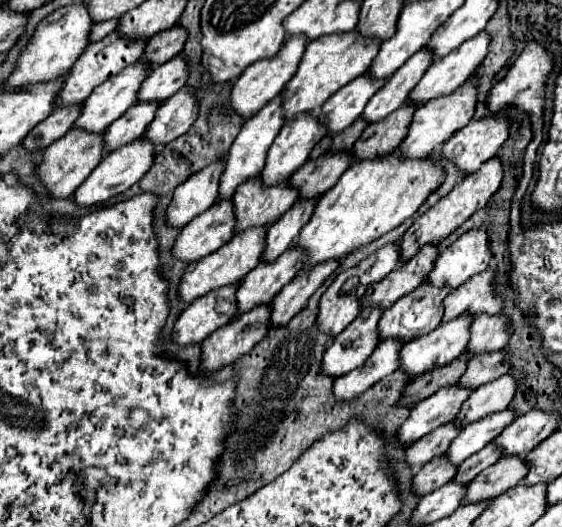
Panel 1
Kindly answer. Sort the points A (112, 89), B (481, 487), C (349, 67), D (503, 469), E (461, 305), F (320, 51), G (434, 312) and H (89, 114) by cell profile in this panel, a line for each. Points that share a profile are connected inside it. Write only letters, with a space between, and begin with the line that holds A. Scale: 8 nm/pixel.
A H
B D
C F
E
G

